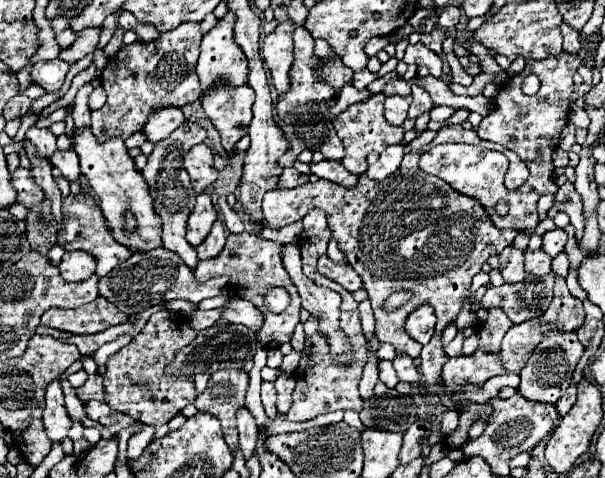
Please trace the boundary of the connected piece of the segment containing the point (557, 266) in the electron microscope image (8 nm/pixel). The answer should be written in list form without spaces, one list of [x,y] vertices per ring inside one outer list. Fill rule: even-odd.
[[[562,252],[562,254],[558,254],[558,256],[552,260],[552,272],[560,274],[560,276],[566,276],[566,274],[568,274],[568,270],[570,270],[568,254],[566,254],[566,252]]]

